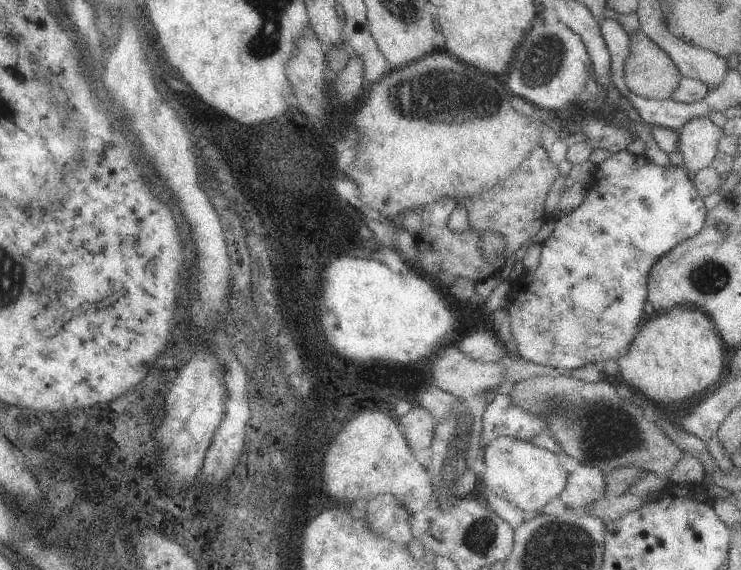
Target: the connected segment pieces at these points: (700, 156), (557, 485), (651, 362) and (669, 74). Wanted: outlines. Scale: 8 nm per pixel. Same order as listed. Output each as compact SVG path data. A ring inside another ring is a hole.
M708 116L692 118L679 132L678 151L682 154L682 166L686 173L696 174L698 170L710 167L717 154L717 144L723 130Z
M510 436L498 437L484 448L484 464L486 472L480 478L484 492L510 502L526 516L542 514L550 500L559 498L569 474L560 464L556 452Z
M690 304L676 306L672 310L666 310L666 312L652 316L650 320L645 318L640 324L636 338L630 342L628 352L617 358L620 375L624 378L624 382L648 400L656 400L656 402L686 400L690 396L696 396L696 394L708 390L712 384L719 384L723 381L720 378L724 372L723 340L708 315L698 312L698 308L694 306L690 308L690 306Z
M637 30L629 35L630 54L624 64L624 84L629 92L648 100L670 99L672 92L678 88L678 82L683 76L678 72L674 61L658 46L654 44L645 32Z

